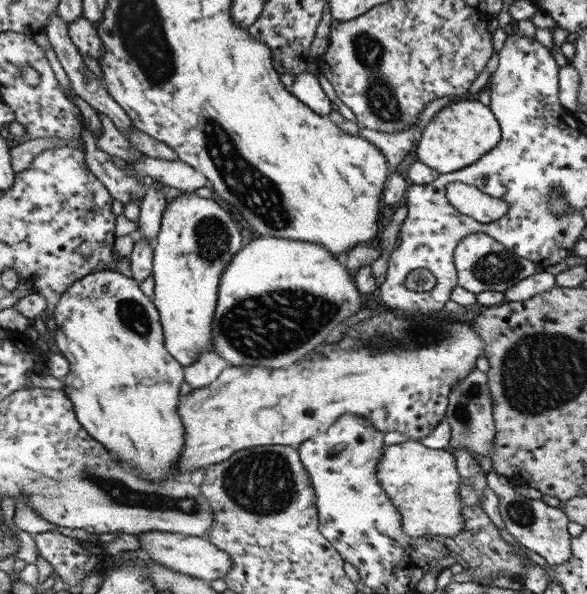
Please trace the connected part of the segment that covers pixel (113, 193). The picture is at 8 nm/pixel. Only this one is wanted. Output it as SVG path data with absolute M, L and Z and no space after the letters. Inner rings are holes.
M83 126L80 131L83 141L84 164L88 170L107 188L112 199L124 205L131 200L137 205L145 191L145 186L115 166L109 160L109 154L95 145L92 132Z

